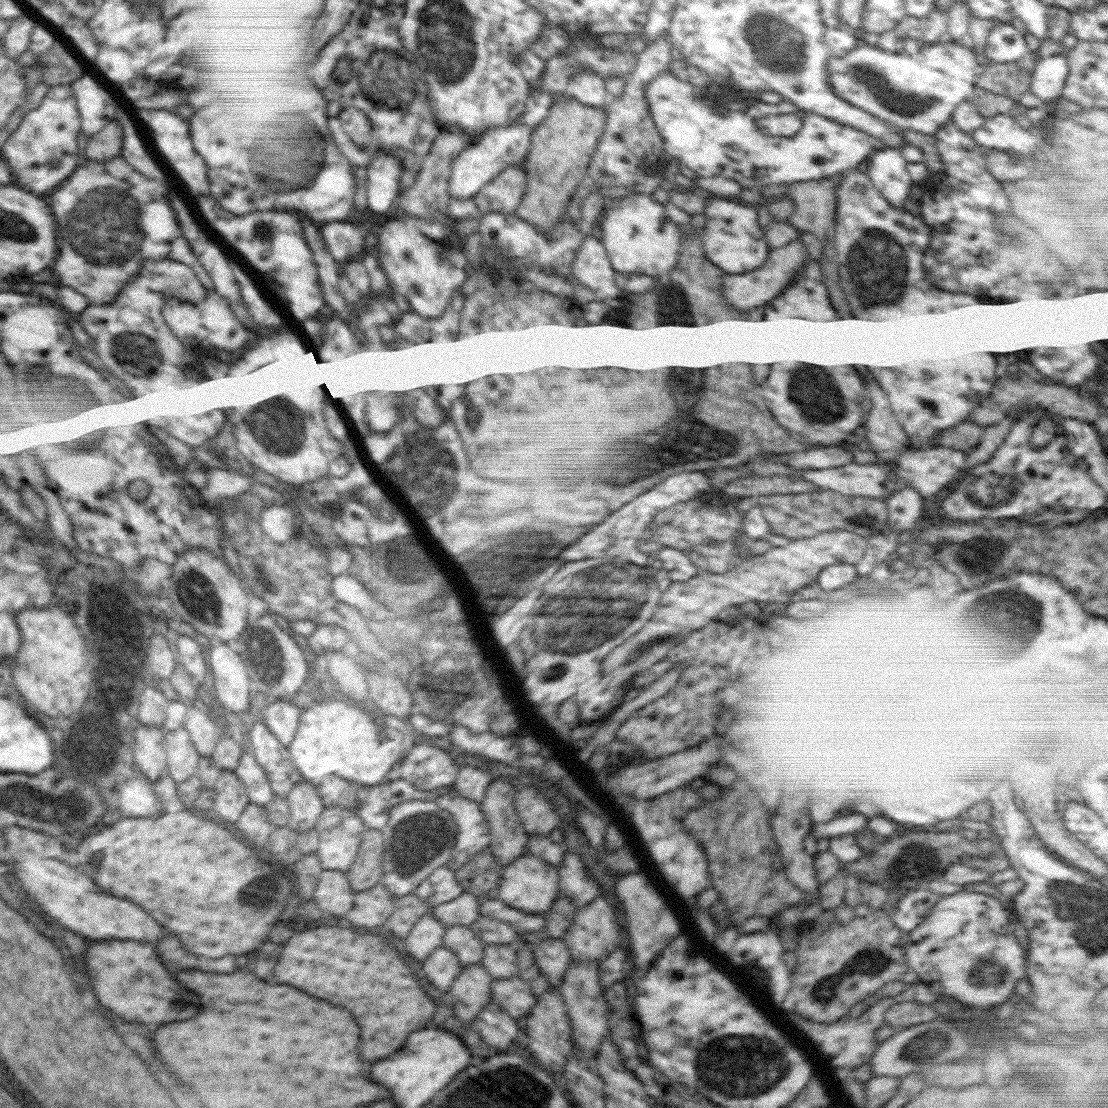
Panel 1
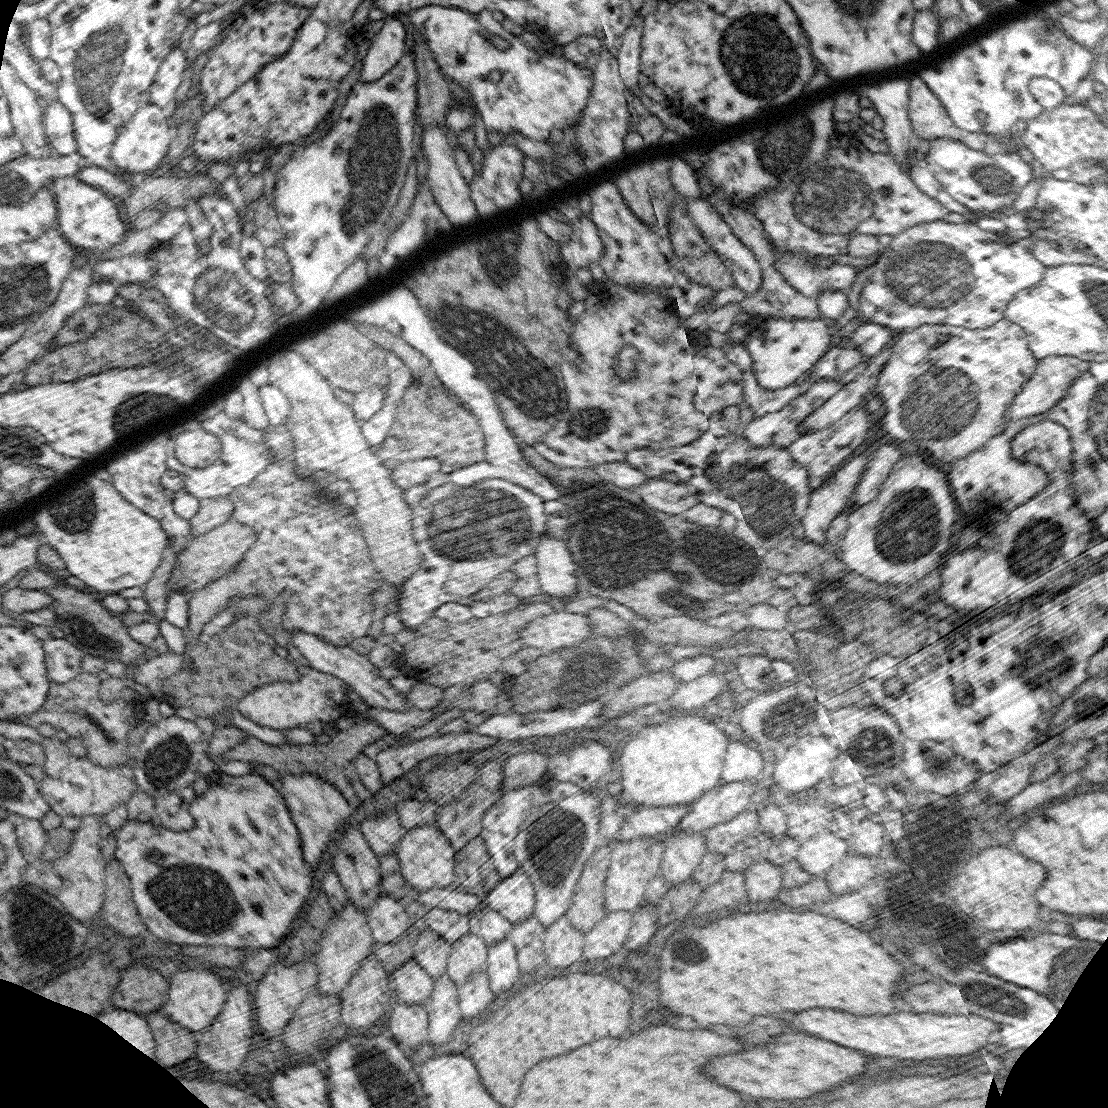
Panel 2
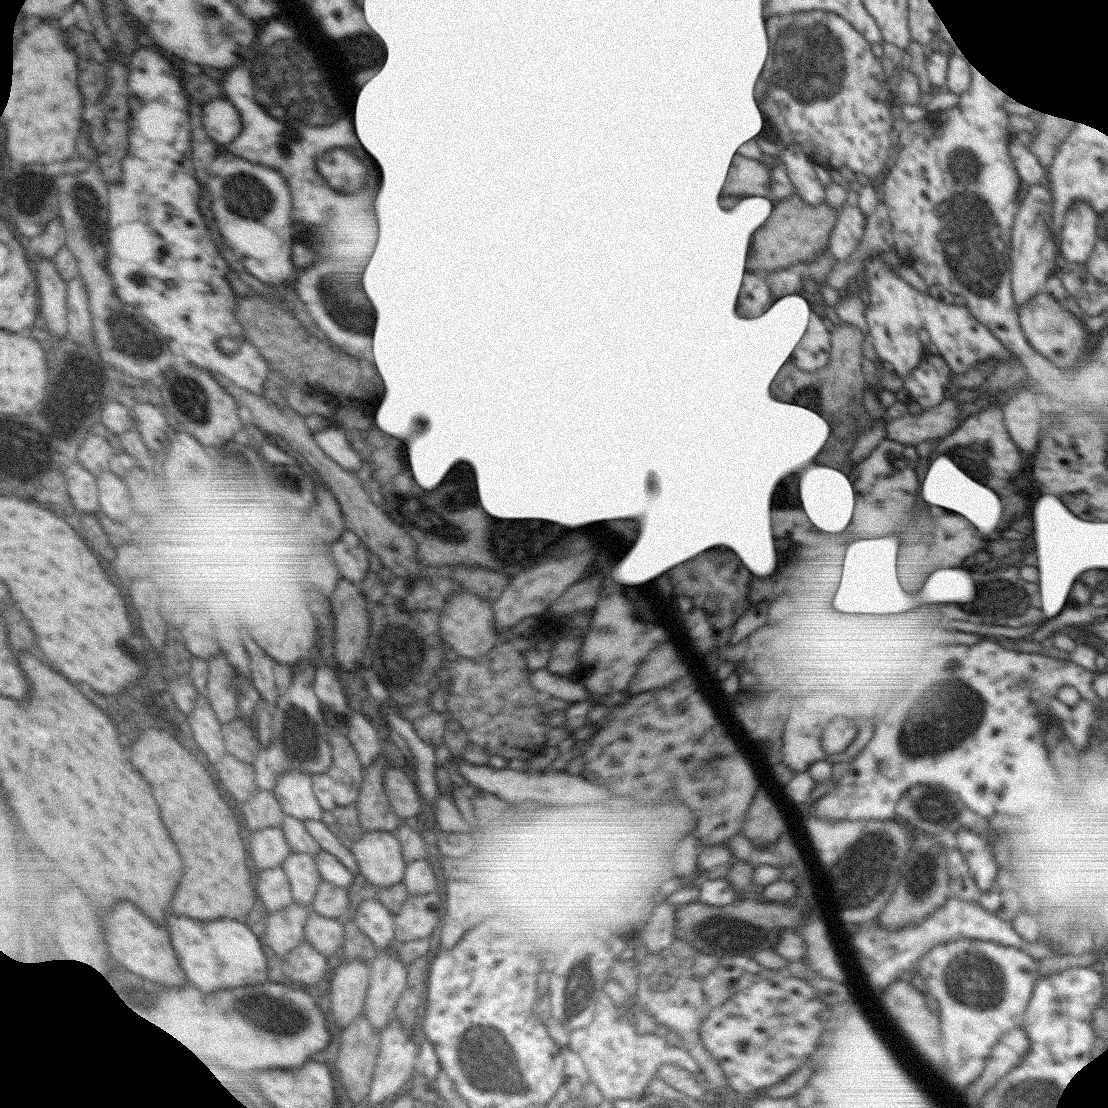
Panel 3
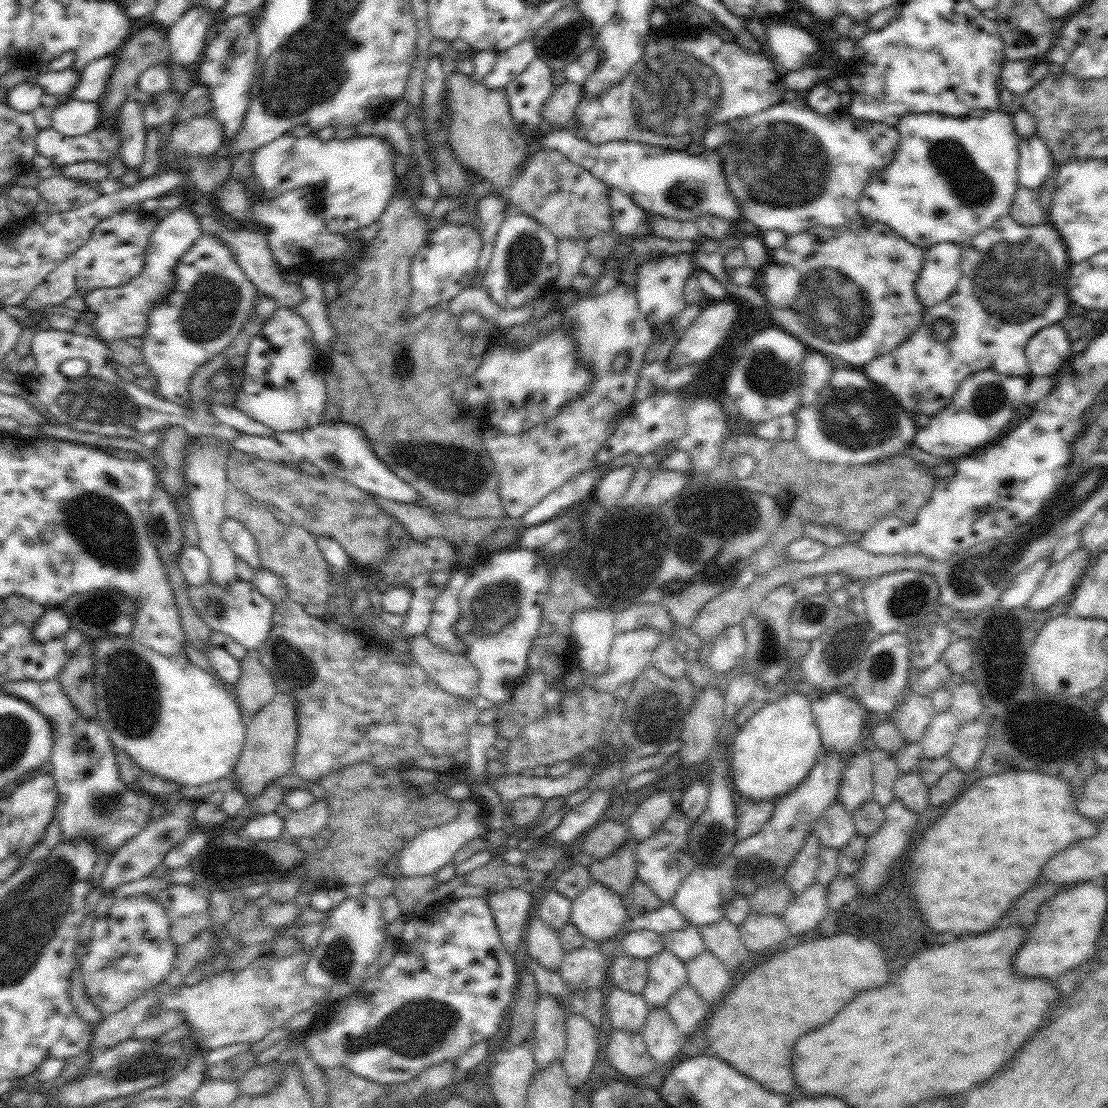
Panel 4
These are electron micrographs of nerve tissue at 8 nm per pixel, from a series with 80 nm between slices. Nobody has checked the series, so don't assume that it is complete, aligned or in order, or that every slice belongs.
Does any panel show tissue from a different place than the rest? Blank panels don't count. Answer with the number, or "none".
none

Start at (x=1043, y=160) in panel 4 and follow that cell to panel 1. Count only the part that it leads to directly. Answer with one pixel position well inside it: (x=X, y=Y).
(x=93, y=91)

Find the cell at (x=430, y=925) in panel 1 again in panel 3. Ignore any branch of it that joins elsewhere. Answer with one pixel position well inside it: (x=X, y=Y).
(x=269, y=849)

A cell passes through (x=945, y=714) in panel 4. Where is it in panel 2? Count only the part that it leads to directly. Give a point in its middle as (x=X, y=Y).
(x=817, y=853)

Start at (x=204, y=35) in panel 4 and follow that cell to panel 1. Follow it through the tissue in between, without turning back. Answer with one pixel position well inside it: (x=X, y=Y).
(x=884, y=10)

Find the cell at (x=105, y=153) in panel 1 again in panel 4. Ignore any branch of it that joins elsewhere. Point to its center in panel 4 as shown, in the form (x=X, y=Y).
(x=1025, y=211)

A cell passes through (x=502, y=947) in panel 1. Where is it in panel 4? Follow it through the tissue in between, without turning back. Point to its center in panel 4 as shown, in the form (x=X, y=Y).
(x=629, y=974)

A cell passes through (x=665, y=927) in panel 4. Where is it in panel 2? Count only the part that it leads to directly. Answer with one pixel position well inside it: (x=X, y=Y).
(x=465, y=905)

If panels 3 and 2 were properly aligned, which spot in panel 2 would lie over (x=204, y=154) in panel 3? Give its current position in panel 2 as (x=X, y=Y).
(x=1088, y=558)

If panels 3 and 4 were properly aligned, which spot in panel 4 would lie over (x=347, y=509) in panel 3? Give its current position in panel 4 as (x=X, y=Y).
(x=755, y=602)

